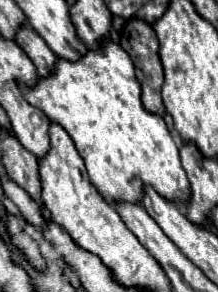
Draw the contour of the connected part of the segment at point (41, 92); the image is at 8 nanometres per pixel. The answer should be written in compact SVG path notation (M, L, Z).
M103 37L99 41L99 47L87 49L87 53L79 61L57 57L55 67L47 77L39 77L33 87L19 83L19 89L31 105L39 107L51 121L59 123L69 133L79 155L85 161L91 183L109 203L117 201L139 203L143 195L143 185L147 183L153 185L153 189L157 189L157 193L163 195L165 199L187 201L189 181L181 167L179 149L171 133L167 131L163 117L145 111L145 107L141 105L141 87L135 79L133 61L127 55L127 51L123 51L123 47L119 47L115 41Z

